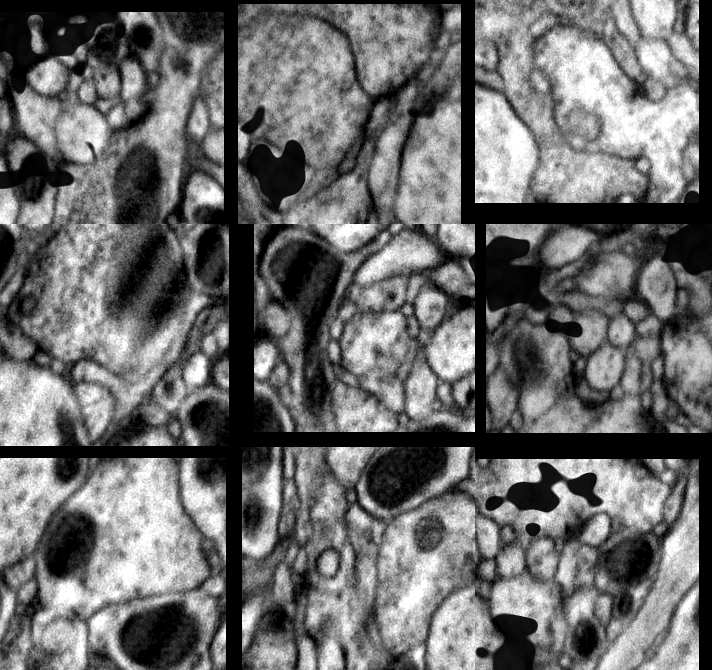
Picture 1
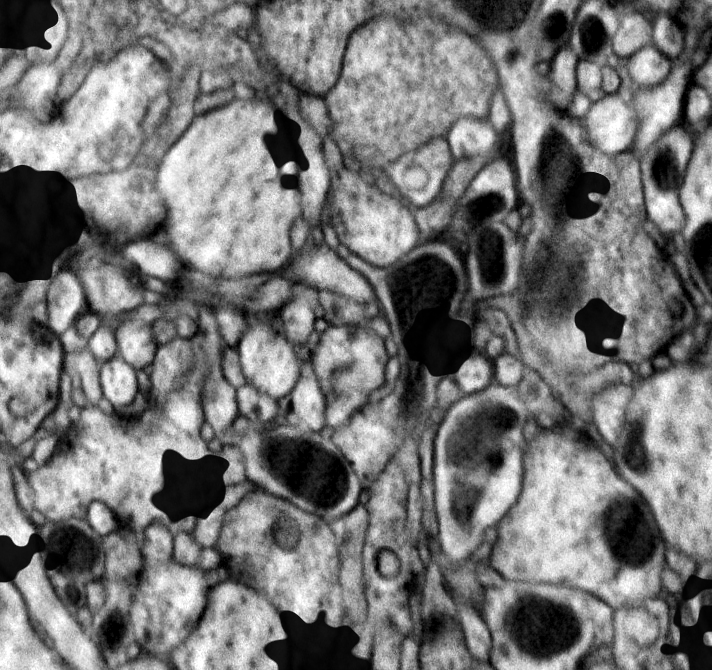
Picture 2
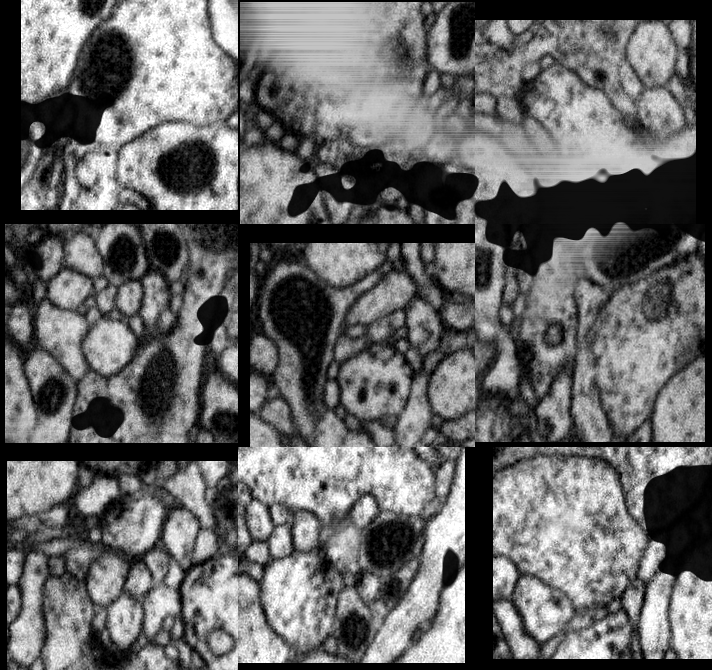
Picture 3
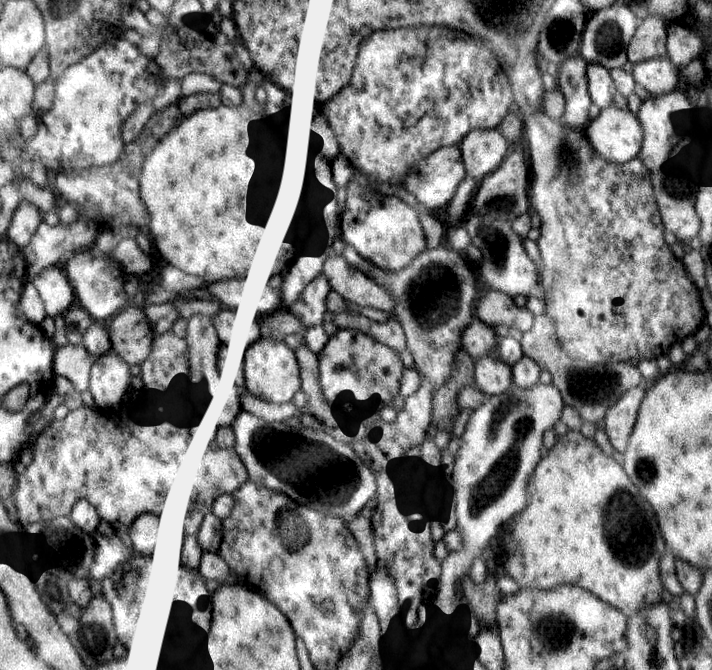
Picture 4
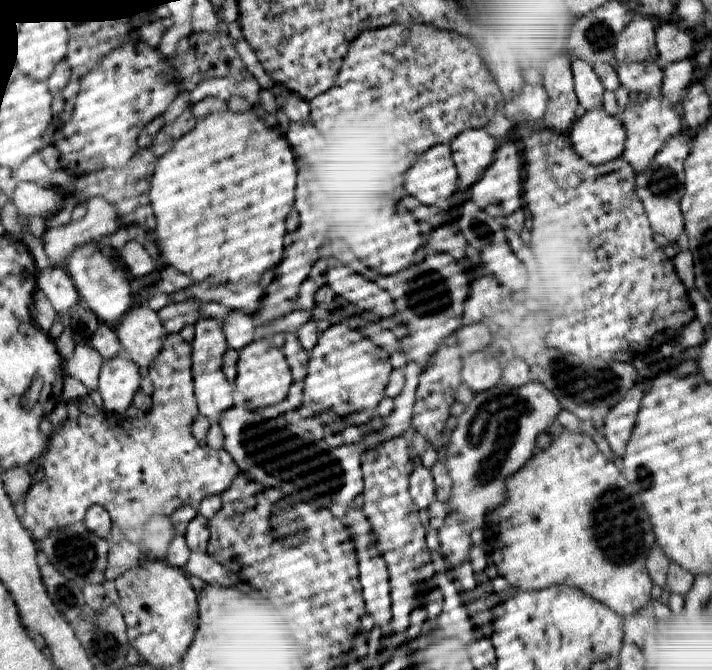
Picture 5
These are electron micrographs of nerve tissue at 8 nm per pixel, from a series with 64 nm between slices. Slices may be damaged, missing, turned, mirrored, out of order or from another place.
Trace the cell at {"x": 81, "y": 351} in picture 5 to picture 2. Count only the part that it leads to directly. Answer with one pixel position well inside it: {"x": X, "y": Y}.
{"x": 88, "y": 365}

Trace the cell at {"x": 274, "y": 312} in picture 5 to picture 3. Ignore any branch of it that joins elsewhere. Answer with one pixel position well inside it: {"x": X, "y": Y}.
{"x": 653, "y": 635}

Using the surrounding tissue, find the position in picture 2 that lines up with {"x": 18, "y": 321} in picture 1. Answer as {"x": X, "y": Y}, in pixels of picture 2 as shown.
{"x": 685, "y": 322}

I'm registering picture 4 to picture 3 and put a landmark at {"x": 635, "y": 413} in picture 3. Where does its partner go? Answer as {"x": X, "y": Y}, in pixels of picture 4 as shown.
{"x": 314, "y": 644}

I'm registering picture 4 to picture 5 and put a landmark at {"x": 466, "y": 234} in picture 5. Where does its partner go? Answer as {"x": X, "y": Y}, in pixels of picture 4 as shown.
{"x": 473, "y": 236}

